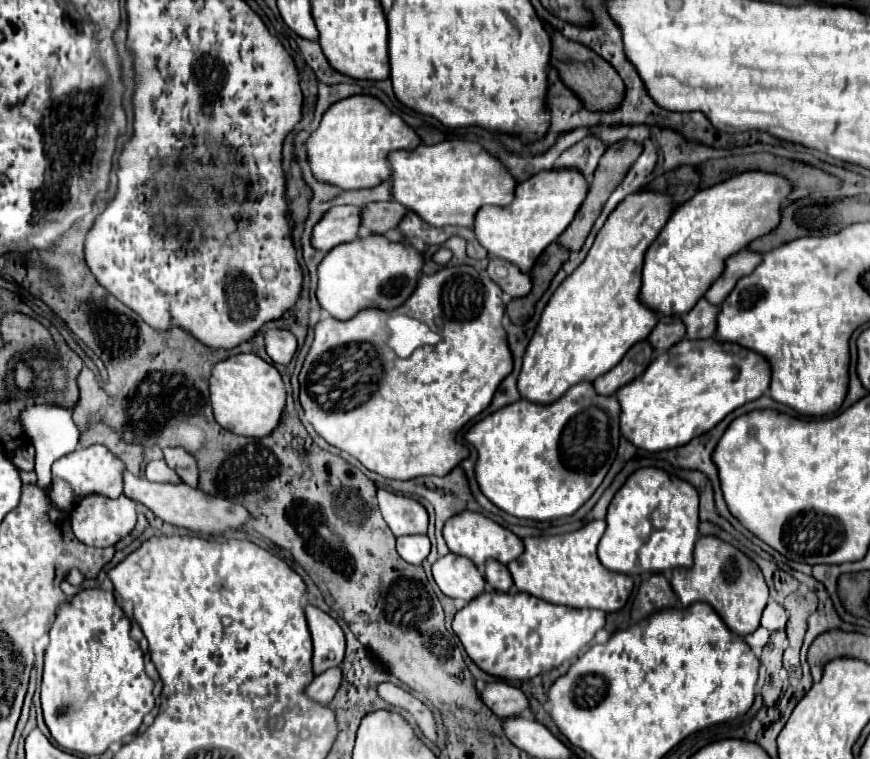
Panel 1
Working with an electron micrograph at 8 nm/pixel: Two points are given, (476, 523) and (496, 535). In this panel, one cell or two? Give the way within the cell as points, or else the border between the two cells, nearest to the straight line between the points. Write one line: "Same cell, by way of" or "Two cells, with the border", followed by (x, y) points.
Same cell, by way of (486, 529)

